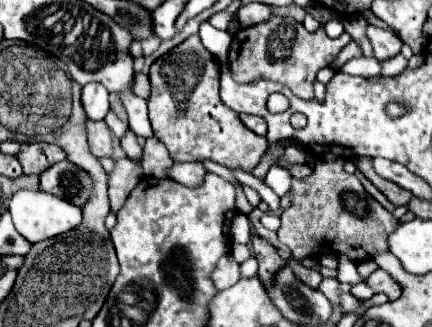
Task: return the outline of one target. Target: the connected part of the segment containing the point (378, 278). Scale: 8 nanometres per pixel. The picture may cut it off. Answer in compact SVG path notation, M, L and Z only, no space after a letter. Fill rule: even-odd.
M375 270L375 272L369 276L367 284L373 288L373 292L383 292L383 294L387 294L389 300L397 300L397 298L401 296L401 286L399 286L399 282L395 282L395 280L393 280L387 272L383 272L383 270Z

